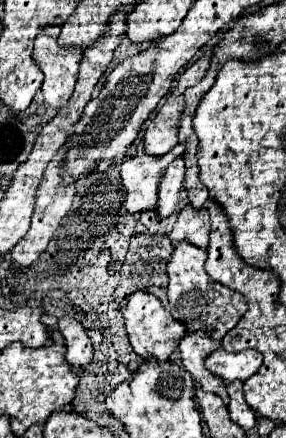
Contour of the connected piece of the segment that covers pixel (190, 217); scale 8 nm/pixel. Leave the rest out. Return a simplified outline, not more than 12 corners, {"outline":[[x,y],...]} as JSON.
{"outline":[[183,206],[169,234],[177,244],[209,244],[209,210]]}

